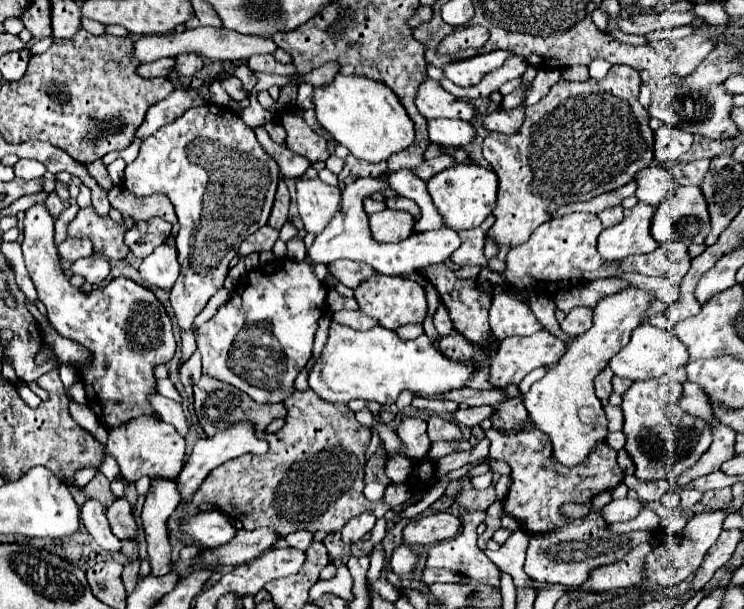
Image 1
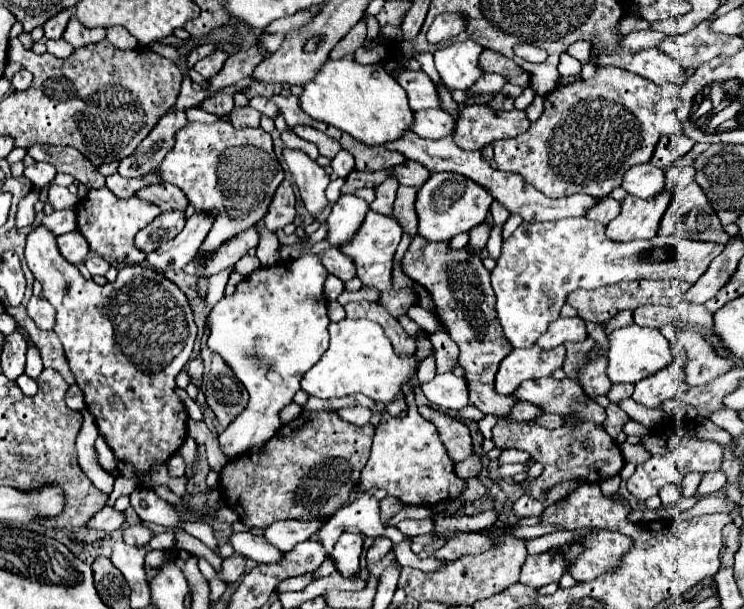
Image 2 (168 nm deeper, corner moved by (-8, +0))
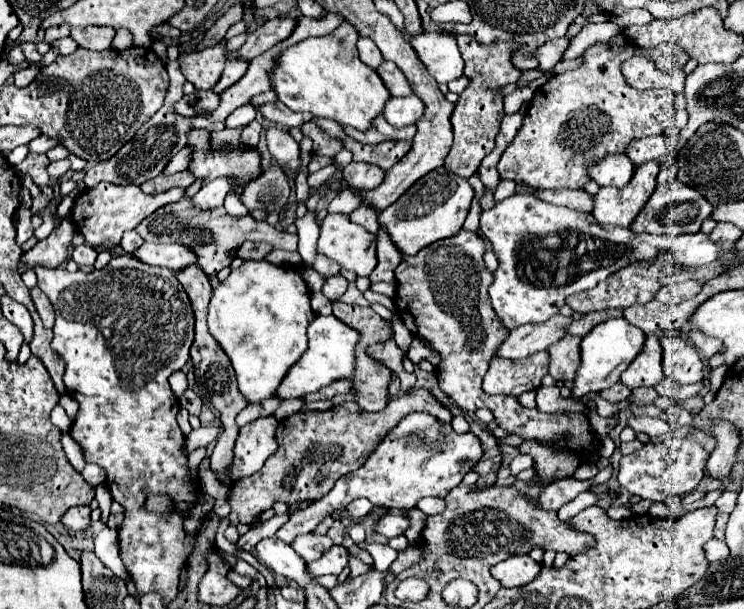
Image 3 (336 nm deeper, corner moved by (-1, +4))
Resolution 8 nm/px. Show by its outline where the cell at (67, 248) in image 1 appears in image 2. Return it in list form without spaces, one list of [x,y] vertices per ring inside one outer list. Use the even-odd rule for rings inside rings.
[[[70,231],[70,233],[64,233],[64,235],[58,235],[56,237],[56,245],[58,245],[58,251],[60,255],[72,263],[72,265],[78,265],[82,263],[86,257],[88,257],[88,243],[86,239],[80,235],[80,231]]]

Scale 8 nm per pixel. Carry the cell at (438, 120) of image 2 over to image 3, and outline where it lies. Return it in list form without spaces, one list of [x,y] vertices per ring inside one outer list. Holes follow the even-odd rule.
[[[417,95],[393,97],[385,105],[383,113],[385,113],[385,119],[393,127],[401,129],[401,127],[407,127],[407,125],[415,125],[417,119],[421,119],[421,115],[425,113],[425,103],[421,99],[417,99]]]

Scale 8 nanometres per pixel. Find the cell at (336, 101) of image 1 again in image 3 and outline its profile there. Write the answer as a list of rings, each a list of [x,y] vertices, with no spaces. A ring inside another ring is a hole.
[[[343,23],[327,37],[317,37],[317,39],[311,37],[287,49],[279,59],[279,67],[273,71],[273,89],[279,93],[279,101],[285,103],[293,111],[301,111],[301,113],[307,111],[315,117],[327,117],[341,125],[355,127],[359,131],[371,129],[373,119],[383,113],[391,95],[385,83],[381,81],[381,77],[371,67],[361,63],[357,47],[355,47],[357,39],[359,39],[357,29],[351,23]]]

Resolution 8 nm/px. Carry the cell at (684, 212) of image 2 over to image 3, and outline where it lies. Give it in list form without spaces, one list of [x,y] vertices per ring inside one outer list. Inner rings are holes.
[[[677,179],[667,181],[665,185],[659,185],[657,191],[653,193],[653,197],[649,199],[649,203],[645,205],[645,211],[641,211],[641,215],[637,215],[637,219],[633,221],[633,231],[647,231],[647,233],[667,233],[667,235],[681,235],[681,233],[697,233],[701,229],[701,223],[711,215],[713,207],[709,207],[707,199],[683,185]]]

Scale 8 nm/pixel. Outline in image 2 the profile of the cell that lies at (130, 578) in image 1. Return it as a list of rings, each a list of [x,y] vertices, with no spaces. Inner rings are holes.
[[[130,525],[130,527],[124,529],[124,537],[122,539],[126,543],[130,543],[130,545],[144,547],[152,539],[152,531],[146,525]]]

